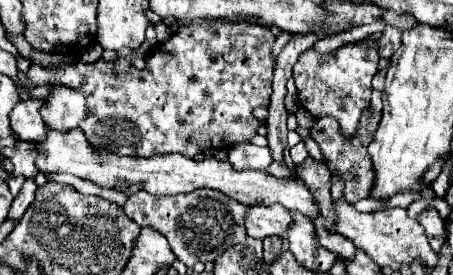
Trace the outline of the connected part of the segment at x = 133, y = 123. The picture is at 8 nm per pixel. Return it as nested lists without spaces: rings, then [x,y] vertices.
[[[200,22],[200,24],[186,24],[180,26],[180,30],[176,34],[172,34],[170,40],[166,42],[158,42],[154,46],[154,52],[148,56],[148,68],[144,72],[128,72],[126,76],[118,76],[114,72],[114,62],[104,62],[102,58],[94,63],[83,63],[81,61],[73,64],[63,64],[60,68],[40,68],[36,64],[32,64],[26,73],[29,82],[37,86],[43,86],[51,83],[53,85],[65,85],[81,91],[86,96],[88,108],[90,108],[90,116],[82,122],[82,132],[86,132],[88,140],[92,144],[98,144],[98,148],[110,148],[112,152],[116,150],[120,156],[154,156],[154,152],[182,152],[184,156],[194,158],[198,152],[206,152],[210,148],[226,148],[238,142],[250,142],[256,134],[258,128],[264,126],[264,120],[256,120],[252,116],[252,110],[256,106],[270,106],[270,94],[272,94],[272,72],[274,72],[274,58],[272,58],[272,46],[274,46],[276,36],[270,32],[268,26],[264,24],[252,24],[252,22]]]

